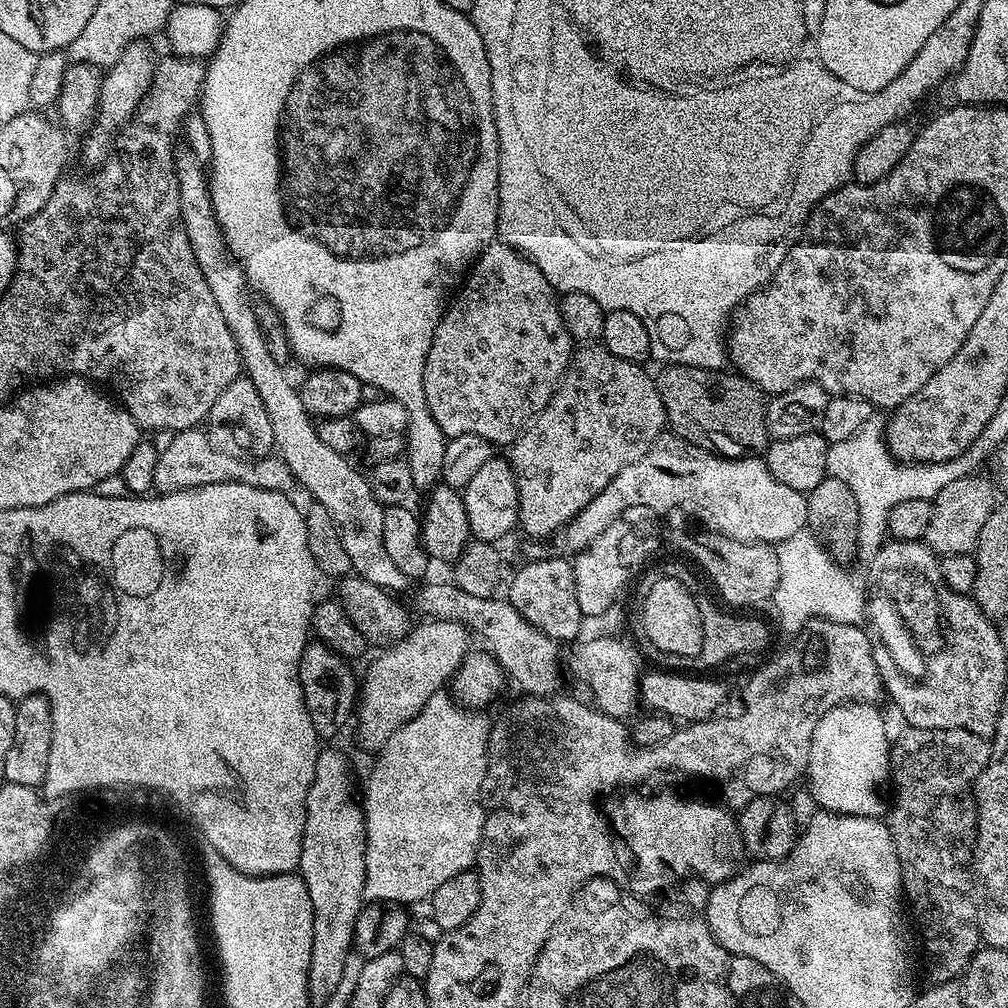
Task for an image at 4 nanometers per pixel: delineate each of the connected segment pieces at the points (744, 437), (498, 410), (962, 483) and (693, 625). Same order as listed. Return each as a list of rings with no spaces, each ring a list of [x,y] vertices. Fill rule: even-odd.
[[[668,364],[655,377],[656,389],[662,398],[664,419],[667,427],[686,442],[698,446],[703,452],[714,452],[718,456],[743,458],[759,457],[770,443],[768,427],[766,426],[766,396],[754,382],[735,371],[713,370],[710,368],[695,368],[685,364]]]
[[[493,242],[481,252],[479,258],[473,263],[467,273],[466,283],[455,293],[450,306],[444,310],[444,317],[438,322],[438,330],[434,330],[434,342],[430,342],[430,354],[426,354],[426,370],[422,374],[422,386],[426,390],[426,406],[430,406],[432,420],[438,422],[438,426],[442,426],[445,436],[449,438],[462,434],[478,434],[478,438],[486,438],[493,446],[499,446],[499,444],[511,446],[517,436],[552,400],[552,395],[556,393],[556,385],[564,377],[564,371],[568,369],[568,362],[573,355],[574,341],[562,322],[558,293],[555,288],[550,286],[550,282],[546,282],[546,274],[542,274],[542,270],[538,270],[538,266],[534,266],[532,260],[518,250],[514,250],[510,245]]]
[[[980,475],[963,476],[950,482],[950,486],[944,487],[932,501],[932,517],[930,526],[926,526],[923,543],[927,544],[937,557],[975,553],[978,534],[982,534],[986,518],[990,518],[992,509],[998,503],[997,485],[991,479],[988,481]]]
[[[668,574],[660,575],[647,586],[648,593],[640,604],[640,624],[644,627],[645,638],[668,656],[699,657],[702,650],[702,614],[698,614],[698,602],[692,588]]]

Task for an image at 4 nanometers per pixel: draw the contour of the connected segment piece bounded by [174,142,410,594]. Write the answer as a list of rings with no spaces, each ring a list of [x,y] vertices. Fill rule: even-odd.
[[[183,142],[177,143],[174,151],[180,199],[179,223],[190,238],[190,250],[194,250],[202,278],[206,278],[206,286],[210,286],[210,294],[214,294],[214,302],[218,302],[218,310],[222,310],[222,318],[226,318],[230,334],[234,334],[243,375],[254,382],[254,390],[258,390],[262,397],[262,406],[266,406],[266,414],[270,414],[275,451],[286,462],[293,481],[299,487],[301,484],[312,495],[311,499],[320,504],[326,514],[330,514],[330,518],[334,518],[334,526],[338,526],[342,546],[346,546],[346,554],[352,563],[352,572],[366,582],[374,582],[374,586],[400,594],[404,587],[409,587],[410,581],[406,574],[402,574],[402,570],[398,570],[398,566],[394,566],[382,539],[385,505],[374,498],[367,475],[363,471],[359,472],[348,461],[351,459],[347,455],[326,446],[316,433],[313,417],[302,406],[295,370],[287,363],[279,364],[267,349],[265,332],[256,316],[256,308],[248,302],[250,289],[244,277],[244,269],[230,263],[224,247],[224,237],[220,233],[220,223],[214,214],[212,195],[208,190],[209,173],[205,161],[203,164],[199,154]]]

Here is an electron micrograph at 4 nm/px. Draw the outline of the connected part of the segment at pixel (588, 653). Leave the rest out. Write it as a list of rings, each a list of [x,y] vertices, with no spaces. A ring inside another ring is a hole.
[[[599,634],[593,636],[593,640],[575,645],[577,648],[573,650],[572,657],[568,660],[568,668],[578,683],[588,687],[589,694],[593,696],[591,699],[599,711],[617,718],[631,717],[637,711],[635,708],[636,700],[638,701],[636,664],[632,661],[627,646],[623,644],[623,639]]]

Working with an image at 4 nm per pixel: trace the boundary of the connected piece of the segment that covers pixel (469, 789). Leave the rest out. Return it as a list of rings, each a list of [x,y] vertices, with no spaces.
[[[441,690],[436,692],[430,698],[430,702],[426,702],[426,706],[422,706],[422,710],[413,720],[408,720],[401,726],[397,732],[390,734],[390,738],[379,749],[380,757],[376,760],[376,765],[372,768],[372,773],[368,776],[368,785],[364,788],[364,796],[362,792],[362,807],[364,809],[364,825],[366,826],[366,882],[364,883],[364,894],[369,901],[372,902],[409,902],[408,900],[424,900],[427,901],[433,894],[434,890],[438,890],[438,886],[442,886],[442,882],[447,882],[448,879],[454,878],[454,874],[462,874],[469,871],[476,863],[476,851],[480,848],[480,837],[484,835],[484,818],[485,811],[482,807],[482,797],[480,795],[480,787],[484,781],[486,774],[486,766],[488,765],[488,730],[490,727],[489,717],[484,717],[485,713],[480,710],[465,708],[456,703],[455,699],[447,691]]]

